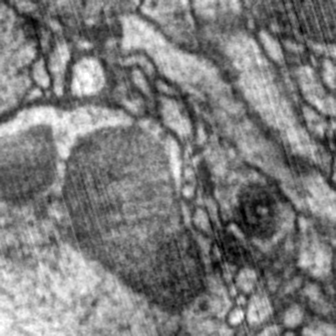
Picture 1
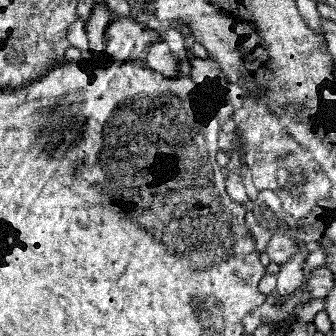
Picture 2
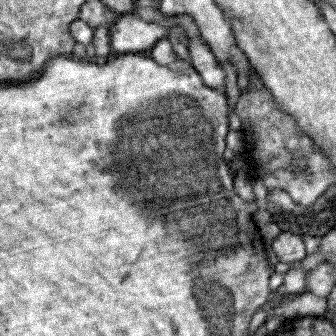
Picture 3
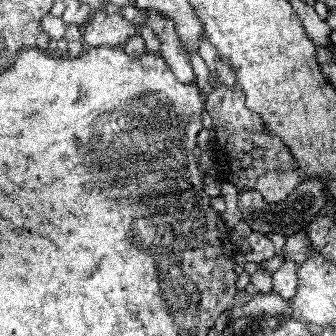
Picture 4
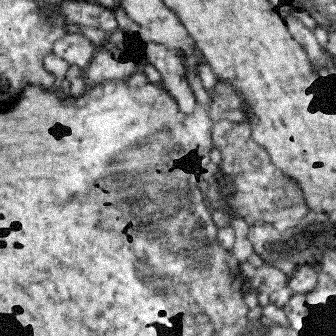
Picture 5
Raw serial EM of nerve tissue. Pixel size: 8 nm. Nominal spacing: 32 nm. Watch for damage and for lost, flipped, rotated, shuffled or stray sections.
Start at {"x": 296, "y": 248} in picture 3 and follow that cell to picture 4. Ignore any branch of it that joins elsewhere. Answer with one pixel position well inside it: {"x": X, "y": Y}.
{"x": 256, "y": 248}

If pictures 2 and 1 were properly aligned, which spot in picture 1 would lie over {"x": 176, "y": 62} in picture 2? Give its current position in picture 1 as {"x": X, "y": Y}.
{"x": 140, "y": 98}

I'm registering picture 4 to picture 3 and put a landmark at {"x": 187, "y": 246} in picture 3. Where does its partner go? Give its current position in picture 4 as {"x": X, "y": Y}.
{"x": 156, "y": 242}

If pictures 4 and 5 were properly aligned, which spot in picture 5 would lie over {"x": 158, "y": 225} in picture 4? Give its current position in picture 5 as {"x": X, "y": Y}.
{"x": 169, "y": 259}

